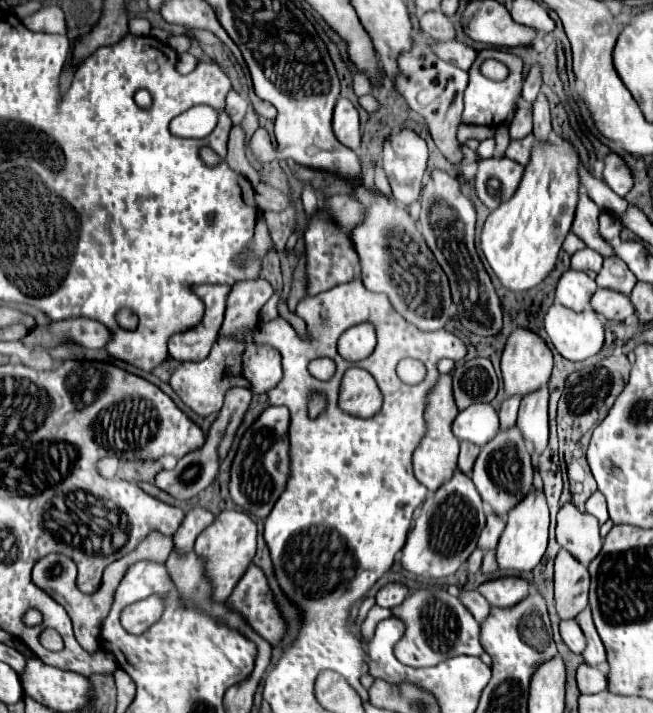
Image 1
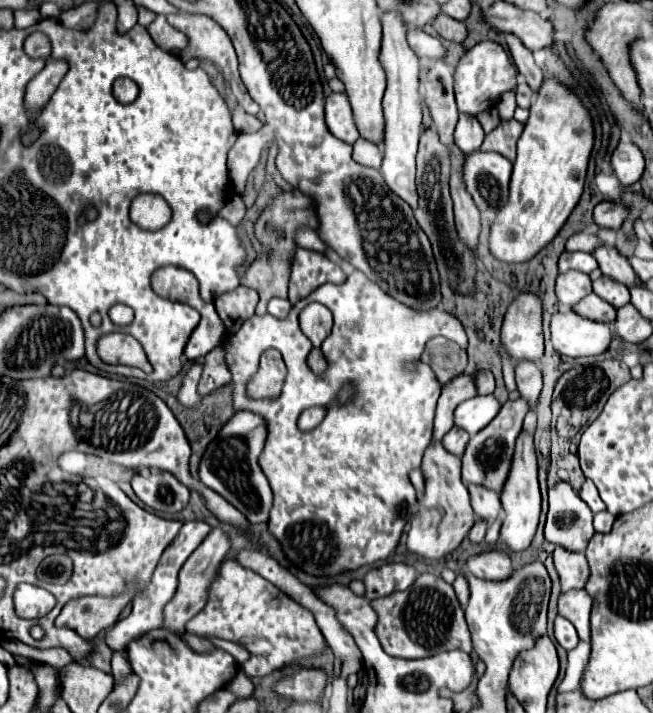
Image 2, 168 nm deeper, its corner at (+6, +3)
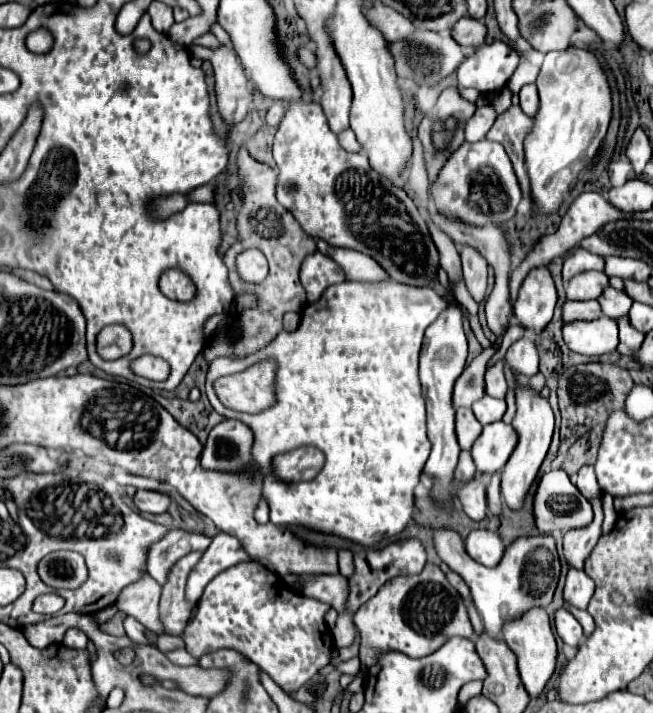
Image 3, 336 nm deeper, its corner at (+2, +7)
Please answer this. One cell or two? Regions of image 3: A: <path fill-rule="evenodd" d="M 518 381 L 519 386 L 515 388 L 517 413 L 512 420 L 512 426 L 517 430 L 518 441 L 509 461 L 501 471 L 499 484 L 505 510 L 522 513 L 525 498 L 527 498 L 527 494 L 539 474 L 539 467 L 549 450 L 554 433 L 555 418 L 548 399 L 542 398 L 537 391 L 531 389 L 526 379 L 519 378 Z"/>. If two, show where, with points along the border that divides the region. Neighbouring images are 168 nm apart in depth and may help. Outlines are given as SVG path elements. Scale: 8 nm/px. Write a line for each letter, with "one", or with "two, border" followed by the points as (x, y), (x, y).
A: one

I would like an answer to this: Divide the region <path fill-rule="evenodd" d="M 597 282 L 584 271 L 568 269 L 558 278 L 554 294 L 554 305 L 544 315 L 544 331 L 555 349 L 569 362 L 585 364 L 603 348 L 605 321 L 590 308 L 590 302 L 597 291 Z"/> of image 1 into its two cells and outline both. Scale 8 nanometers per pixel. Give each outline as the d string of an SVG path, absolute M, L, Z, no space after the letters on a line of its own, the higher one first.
M568 269L558 278L554 302L577 313L586 311L597 289L597 282L586 272Z
M554 302L554 305L549 307L543 321L544 331L547 331L546 333L549 335L548 337L555 349L564 359L576 364L579 364L578 361L585 364L589 358L595 356L603 348L605 340L604 324L604 319L598 316L593 308L577 313L557 302Z

